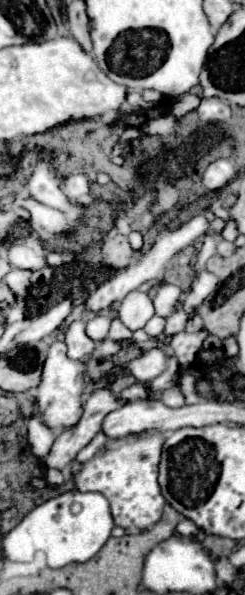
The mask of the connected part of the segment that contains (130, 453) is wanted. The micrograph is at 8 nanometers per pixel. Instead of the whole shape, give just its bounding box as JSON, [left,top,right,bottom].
[74,432,164,530]

